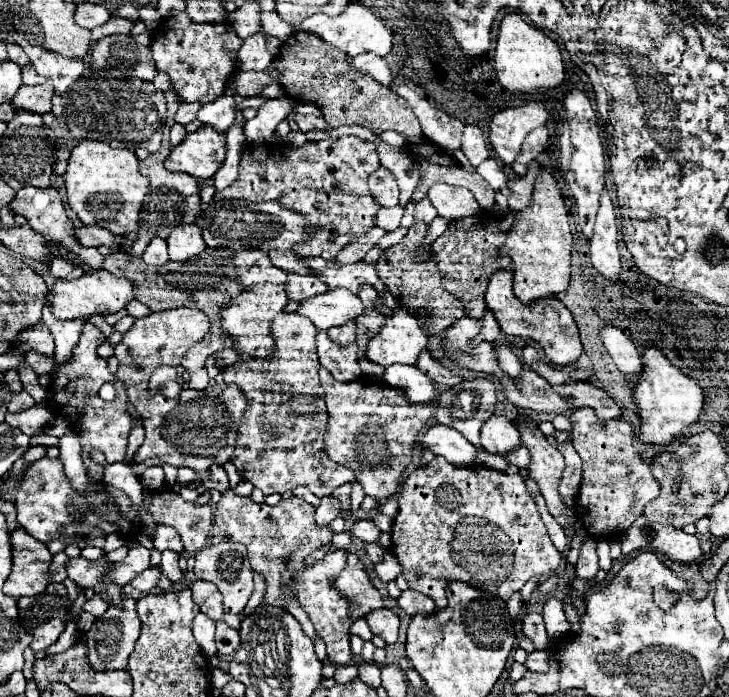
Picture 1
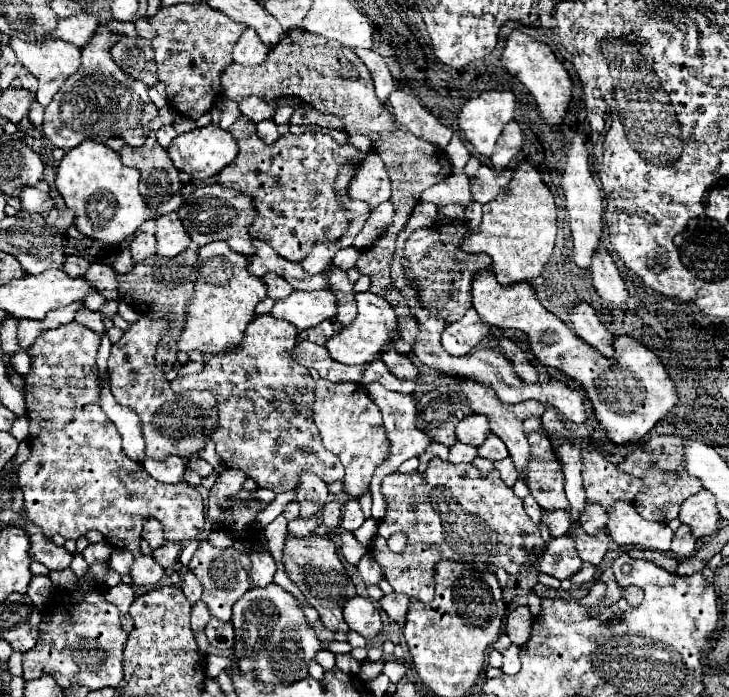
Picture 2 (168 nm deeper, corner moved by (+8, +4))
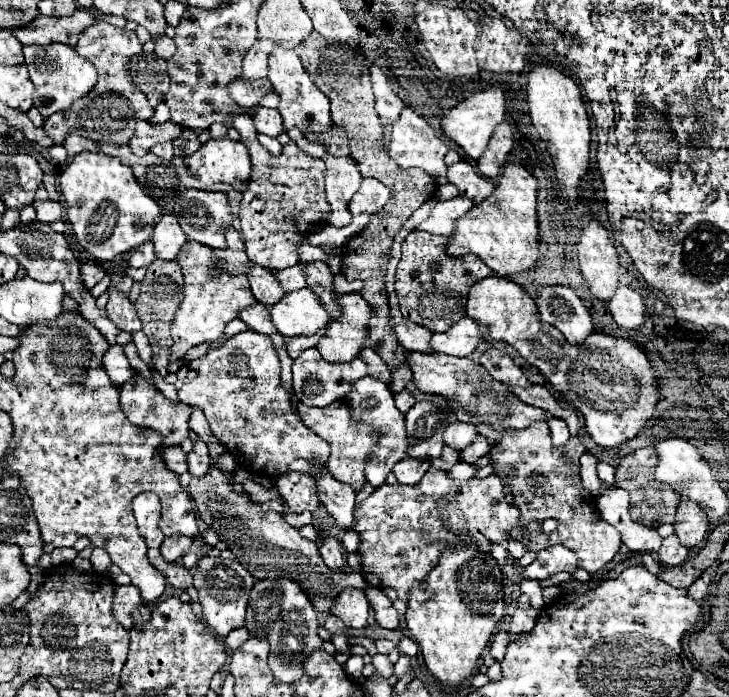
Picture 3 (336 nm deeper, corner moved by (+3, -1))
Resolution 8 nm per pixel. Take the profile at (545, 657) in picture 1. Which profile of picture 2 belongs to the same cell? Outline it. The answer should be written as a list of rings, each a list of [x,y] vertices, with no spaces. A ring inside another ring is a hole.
[[[509,645],[503,651],[503,665],[499,667],[505,675],[515,675],[521,669],[521,661],[519,661],[519,647],[517,645]]]

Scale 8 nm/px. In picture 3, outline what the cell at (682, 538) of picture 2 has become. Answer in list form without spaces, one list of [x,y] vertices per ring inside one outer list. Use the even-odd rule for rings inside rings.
[[[672,534],[672,536],[668,536],[668,538],[662,540],[662,548],[658,550],[658,554],[660,554],[660,562],[664,566],[680,566],[682,562],[688,560],[690,548],[682,546],[680,540],[678,540],[678,536]]]

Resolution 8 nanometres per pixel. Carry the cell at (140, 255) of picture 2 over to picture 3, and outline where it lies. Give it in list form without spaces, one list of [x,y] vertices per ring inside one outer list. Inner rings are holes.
[[[146,242],[144,246],[138,246],[138,248],[132,252],[128,264],[130,264],[132,268],[140,268],[140,266],[148,266],[154,258],[156,258],[154,246],[152,246],[152,242]]]

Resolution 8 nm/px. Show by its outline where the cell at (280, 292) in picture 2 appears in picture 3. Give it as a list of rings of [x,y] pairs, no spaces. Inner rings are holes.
[[[254,266],[248,272],[248,278],[250,278],[250,288],[252,288],[256,300],[266,304],[266,306],[276,304],[286,294],[284,288],[280,286],[278,278],[272,272],[268,272],[266,268],[262,268],[262,266]]]

